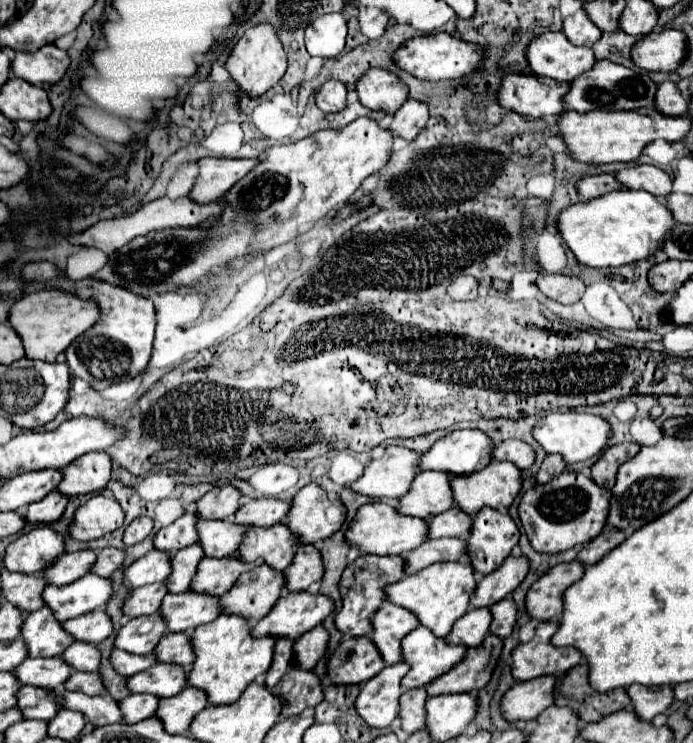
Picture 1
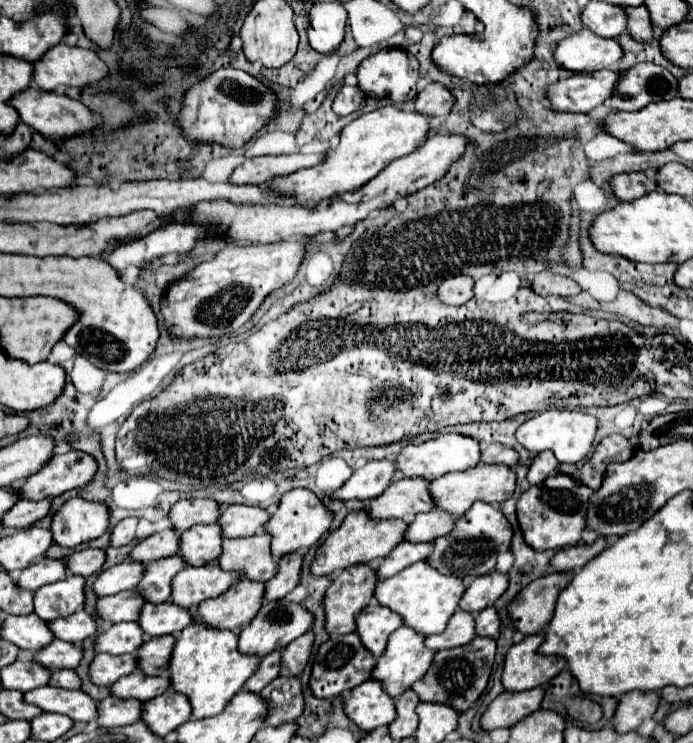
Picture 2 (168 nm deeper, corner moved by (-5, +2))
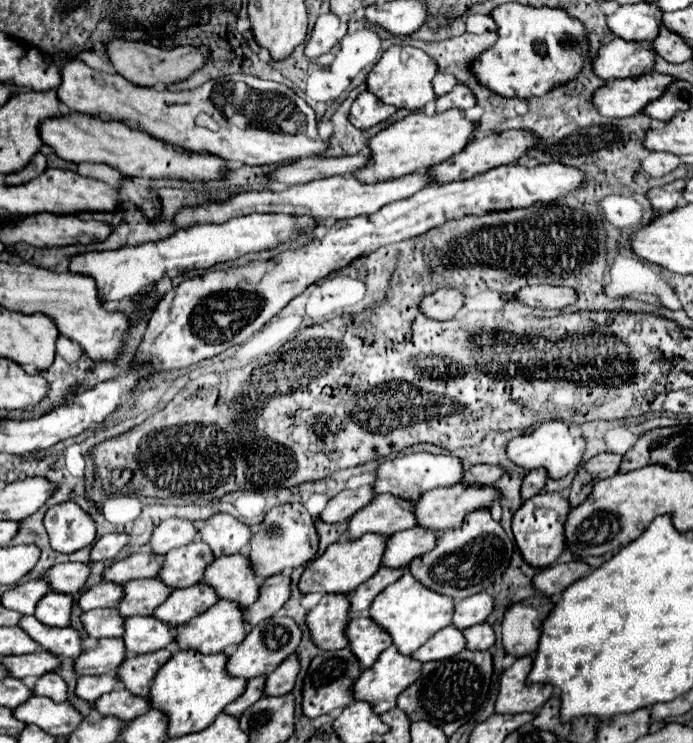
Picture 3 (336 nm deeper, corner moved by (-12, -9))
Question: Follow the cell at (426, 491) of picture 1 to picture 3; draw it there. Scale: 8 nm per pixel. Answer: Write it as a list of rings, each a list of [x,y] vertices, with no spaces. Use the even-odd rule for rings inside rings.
[[[378,494],[348,520],[346,536],[348,540],[356,540],[368,532],[392,536],[414,526],[416,516],[412,512],[412,502],[392,494]]]

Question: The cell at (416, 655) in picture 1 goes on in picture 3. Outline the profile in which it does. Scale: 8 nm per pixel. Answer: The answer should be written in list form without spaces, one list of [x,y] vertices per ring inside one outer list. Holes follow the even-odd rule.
[[[390,646],[368,670],[362,670],[362,676],[356,680],[356,684],[352,684],[352,696],[354,700],[364,700],[372,704],[372,712],[384,714],[396,706],[398,694],[420,676],[420,668],[422,664],[418,660],[410,660],[410,656],[402,656],[396,648]]]

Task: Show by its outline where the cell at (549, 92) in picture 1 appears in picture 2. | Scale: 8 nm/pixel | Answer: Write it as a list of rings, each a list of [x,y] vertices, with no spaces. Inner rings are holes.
[[[611,69],[595,73],[573,73],[561,81],[555,81],[547,89],[547,101],[553,111],[589,113],[611,95],[617,73]]]

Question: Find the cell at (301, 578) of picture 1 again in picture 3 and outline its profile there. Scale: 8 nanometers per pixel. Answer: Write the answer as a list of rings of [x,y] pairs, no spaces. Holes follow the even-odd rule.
[[[276,574],[266,578],[260,584],[260,594],[256,602],[244,608],[244,622],[256,626],[258,622],[270,618],[274,612],[278,612],[284,606],[288,596],[290,596],[290,576]]]

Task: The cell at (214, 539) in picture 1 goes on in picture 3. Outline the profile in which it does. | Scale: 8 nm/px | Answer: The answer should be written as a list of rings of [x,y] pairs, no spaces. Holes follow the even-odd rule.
[[[194,540],[186,546],[174,548],[172,552],[164,554],[162,568],[158,572],[158,578],[168,584],[168,588],[188,588],[202,580],[204,568],[214,560],[210,548]]]

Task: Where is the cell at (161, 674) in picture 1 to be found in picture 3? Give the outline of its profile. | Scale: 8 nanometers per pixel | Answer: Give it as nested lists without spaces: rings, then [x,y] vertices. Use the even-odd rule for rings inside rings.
[[[118,688],[114,692],[108,692],[104,696],[100,696],[100,700],[96,700],[92,704],[94,712],[102,714],[102,716],[114,716],[120,720],[134,720],[136,716],[144,714],[150,704],[146,698],[138,698],[132,696],[126,688]]]

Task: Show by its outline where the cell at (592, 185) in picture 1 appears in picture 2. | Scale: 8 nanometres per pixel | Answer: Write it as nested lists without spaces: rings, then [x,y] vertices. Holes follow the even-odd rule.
[[[619,173],[611,177],[611,191],[619,201],[633,201],[639,199],[641,195],[655,191],[657,183],[653,179],[649,179],[645,173]]]

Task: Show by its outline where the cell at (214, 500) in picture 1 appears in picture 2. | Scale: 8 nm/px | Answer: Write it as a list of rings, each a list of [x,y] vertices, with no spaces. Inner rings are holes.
[[[183,499],[171,507],[169,519],[177,531],[187,531],[197,523],[215,523],[219,509],[213,499]]]

